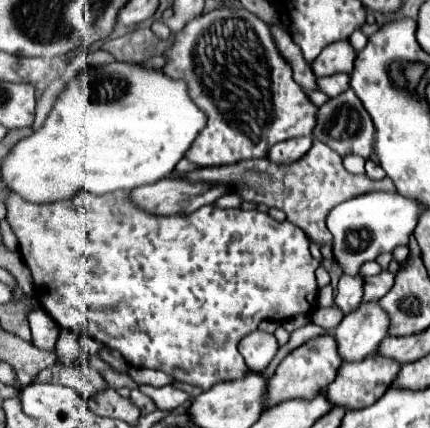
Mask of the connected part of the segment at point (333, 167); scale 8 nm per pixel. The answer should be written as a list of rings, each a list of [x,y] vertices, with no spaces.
[[[313,139],[313,147],[307,151],[305,157],[291,165],[275,165],[267,159],[253,159],[253,161],[239,161],[235,165],[219,165],[219,167],[199,167],[189,173],[171,173],[171,177],[185,179],[191,183],[211,183],[211,185],[223,185],[233,189],[237,195],[241,195],[245,201],[253,203],[265,203],[267,207],[277,207],[287,213],[287,219],[299,225],[305,235],[317,243],[317,245],[329,245],[331,247],[331,233],[327,231],[325,219],[333,207],[339,203],[367,191],[383,189],[383,191],[395,191],[389,177],[381,181],[371,181],[367,175],[351,175],[343,167],[343,159],[333,153],[325,143],[319,139]]]

